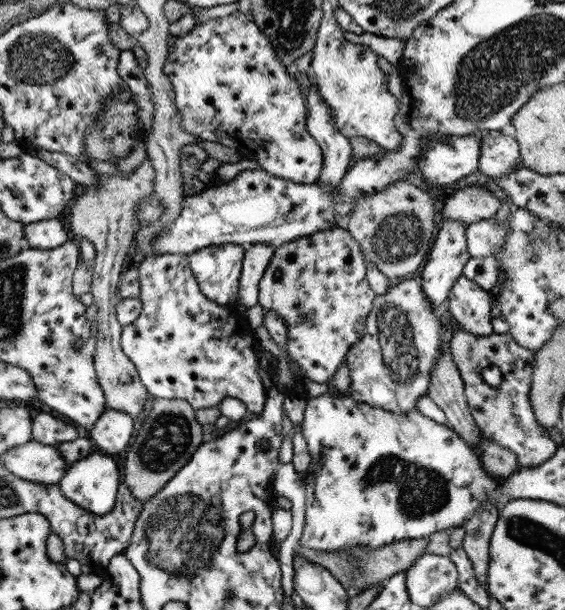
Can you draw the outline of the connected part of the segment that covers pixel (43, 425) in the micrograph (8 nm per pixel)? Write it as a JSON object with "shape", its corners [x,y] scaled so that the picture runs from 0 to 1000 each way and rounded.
{"shape":[[[64,667],[57,684],[55,703],[58,723],[94,731],[112,723],[129,723],[140,716],[136,702],[112,692],[113,685]]]}

